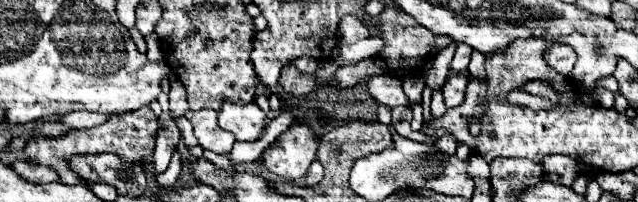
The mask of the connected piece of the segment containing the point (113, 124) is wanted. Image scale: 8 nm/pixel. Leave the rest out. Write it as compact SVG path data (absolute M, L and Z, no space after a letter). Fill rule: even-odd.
M146 107L146 109L138 109L138 111L134 111L134 113L114 115L114 117L110 117L104 125L98 125L98 127L94 127L94 129L74 129L74 131L70 131L70 137L64 137L62 141L38 141L38 145L26 145L24 153L26 153L26 159L28 159L28 161L42 163L42 165L48 165L48 167L52 167L52 169L58 169L60 181L62 181L62 183L68 183L68 185L74 185L74 183L84 181L84 179L80 179L80 177L68 167L68 163L66 163L68 157L78 155L78 153L104 153L104 151L106 151L106 153L116 153L116 155L120 155L120 157L126 159L126 161L136 161L136 163L140 163L142 159L152 157L152 153L154 153L154 141L156 141L156 131L158 131L158 119L156 119L154 111L152 111L150 107Z

